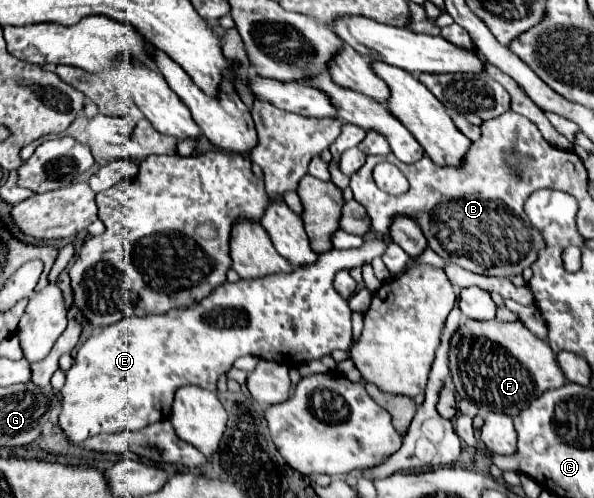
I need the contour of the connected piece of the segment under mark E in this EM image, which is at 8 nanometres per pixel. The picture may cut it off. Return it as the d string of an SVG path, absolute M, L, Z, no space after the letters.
M370 239L360 249L332 249L318 255L318 261L314 265L306 265L306 269L294 269L288 275L280 273L264 279L240 279L236 283L226 281L210 291L210 295L198 305L170 309L164 315L126 317L114 325L102 327L80 345L72 367L66 371L58 427L74 445L80 445L88 437L100 433L136 431L160 419L168 419L174 393L182 385L198 385L202 389L216 391L218 377L226 373L242 355L254 355L266 361L296 367L330 355L334 349L348 351L352 345L352 311L348 301L334 291L332 279L336 271L362 267L364 261L372 261L376 255L382 255L386 247L388 245L384 241Z

